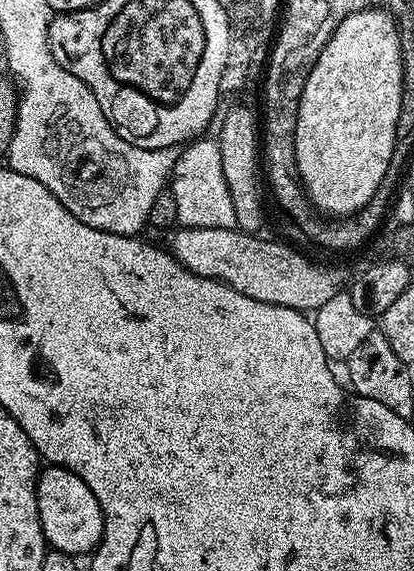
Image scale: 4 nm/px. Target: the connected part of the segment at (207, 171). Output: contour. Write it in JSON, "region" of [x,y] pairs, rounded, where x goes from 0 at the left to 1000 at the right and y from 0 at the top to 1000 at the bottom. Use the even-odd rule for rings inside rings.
{"region":[[[476,242],[435,259],[435,275],[415,299],[411,335],[428,354],[428,382],[449,399],[568,399],[565,354],[556,354],[556,326],[546,326],[546,305],[536,305],[536,270],[519,243]]]}

